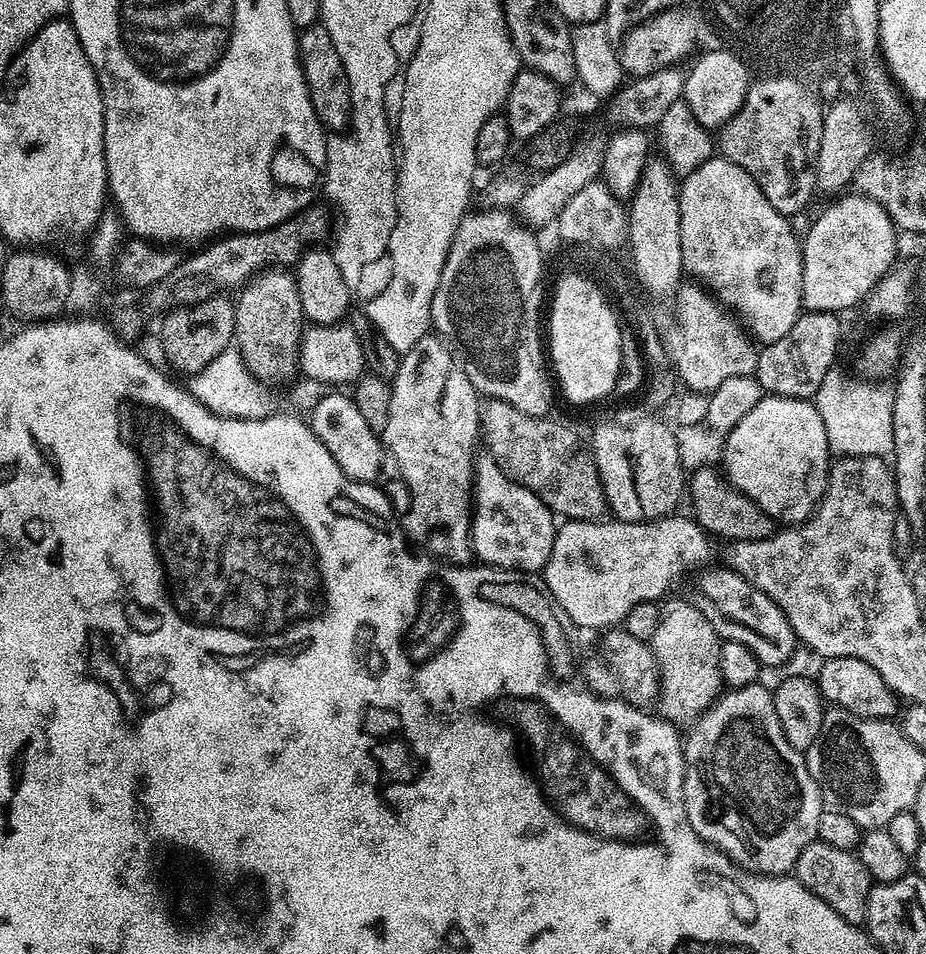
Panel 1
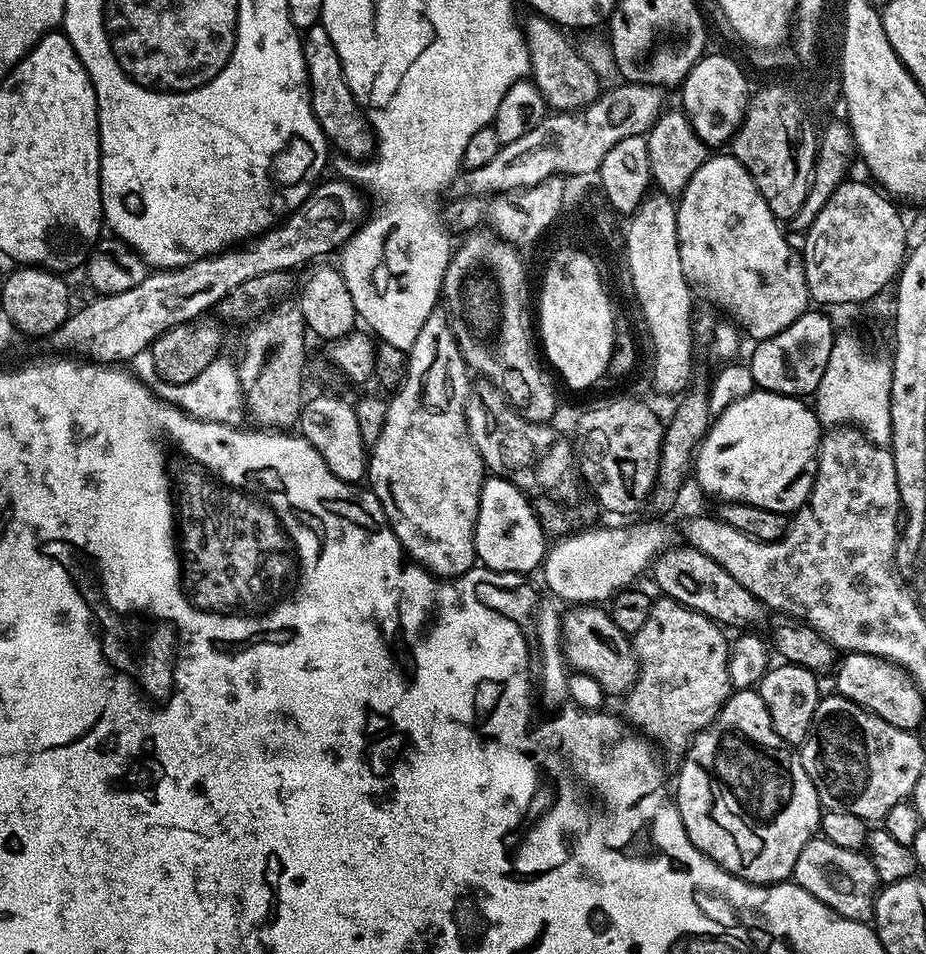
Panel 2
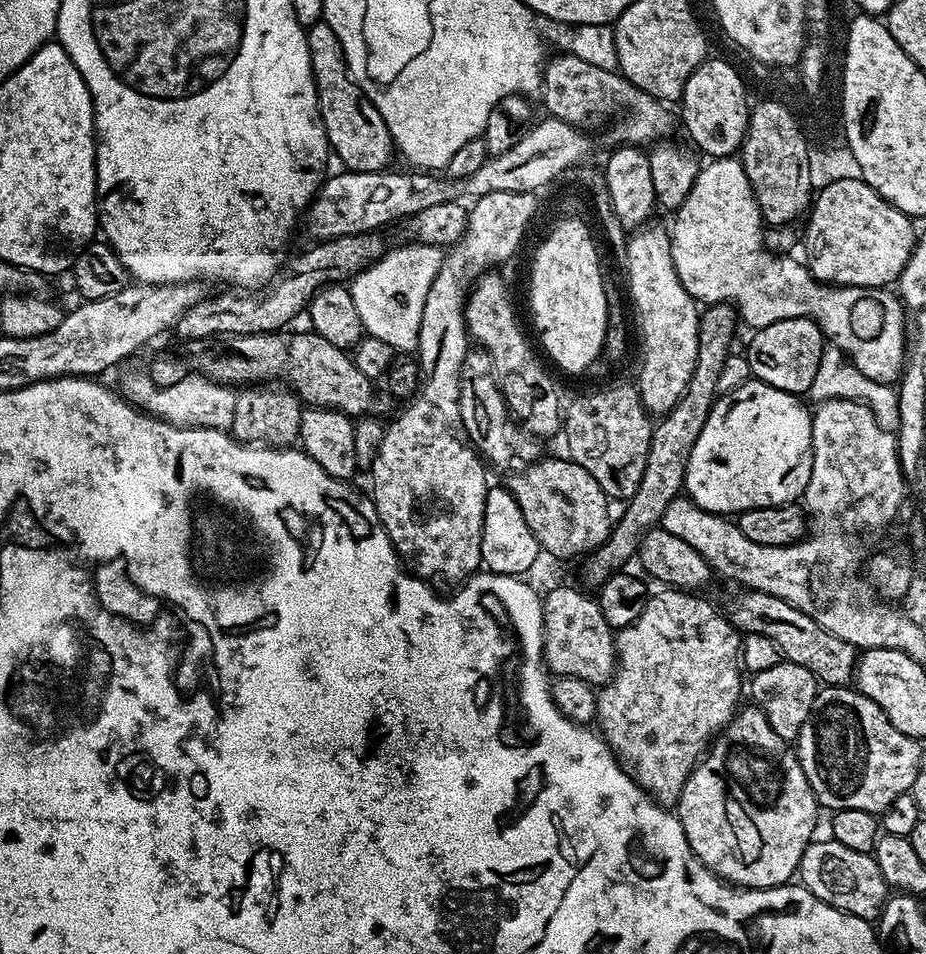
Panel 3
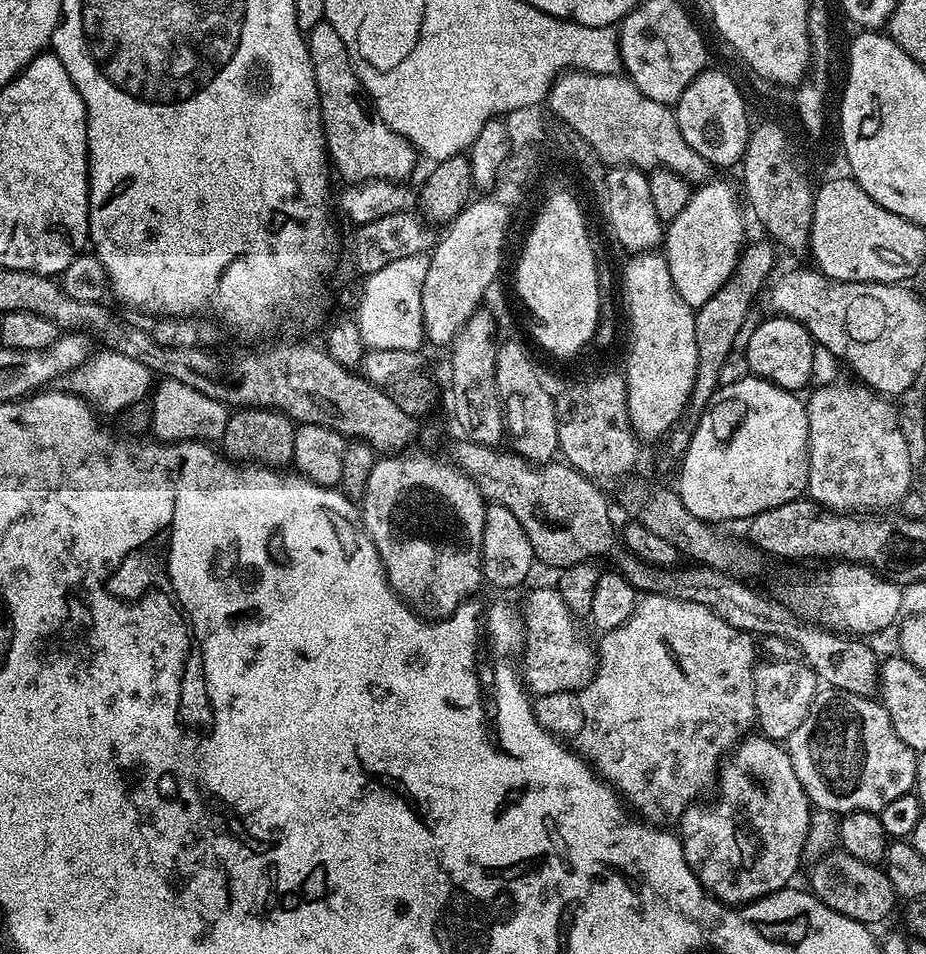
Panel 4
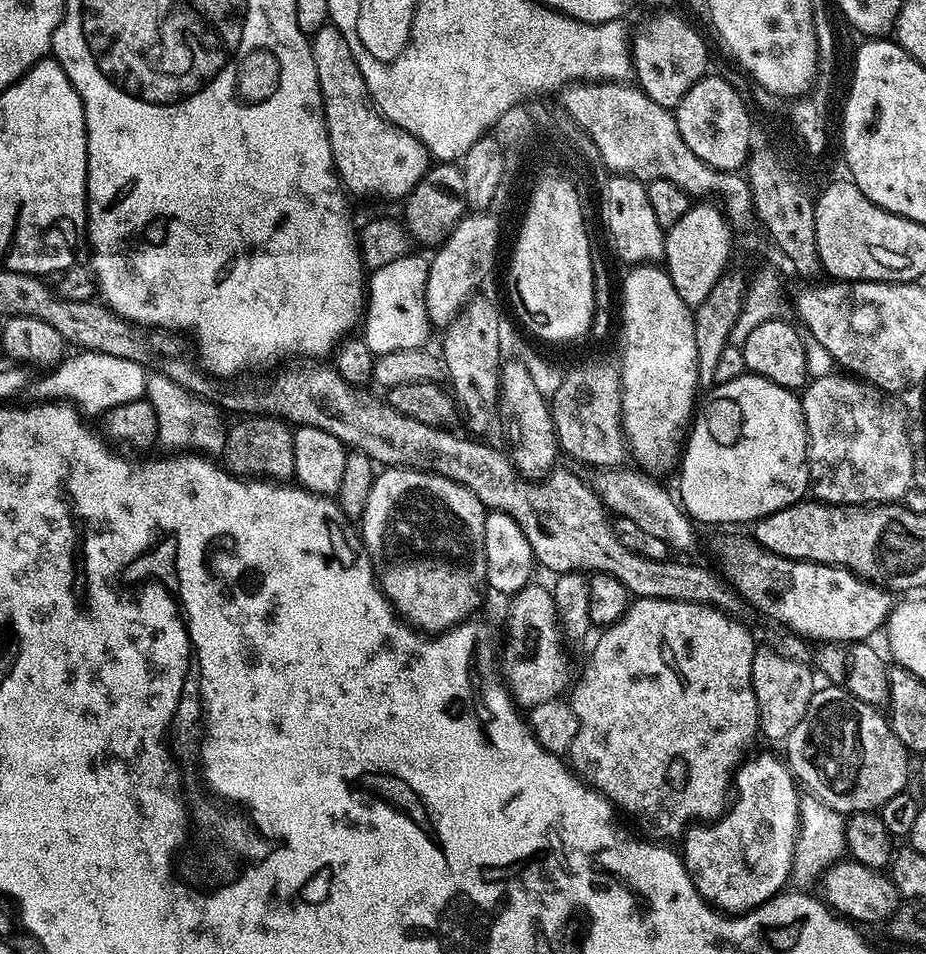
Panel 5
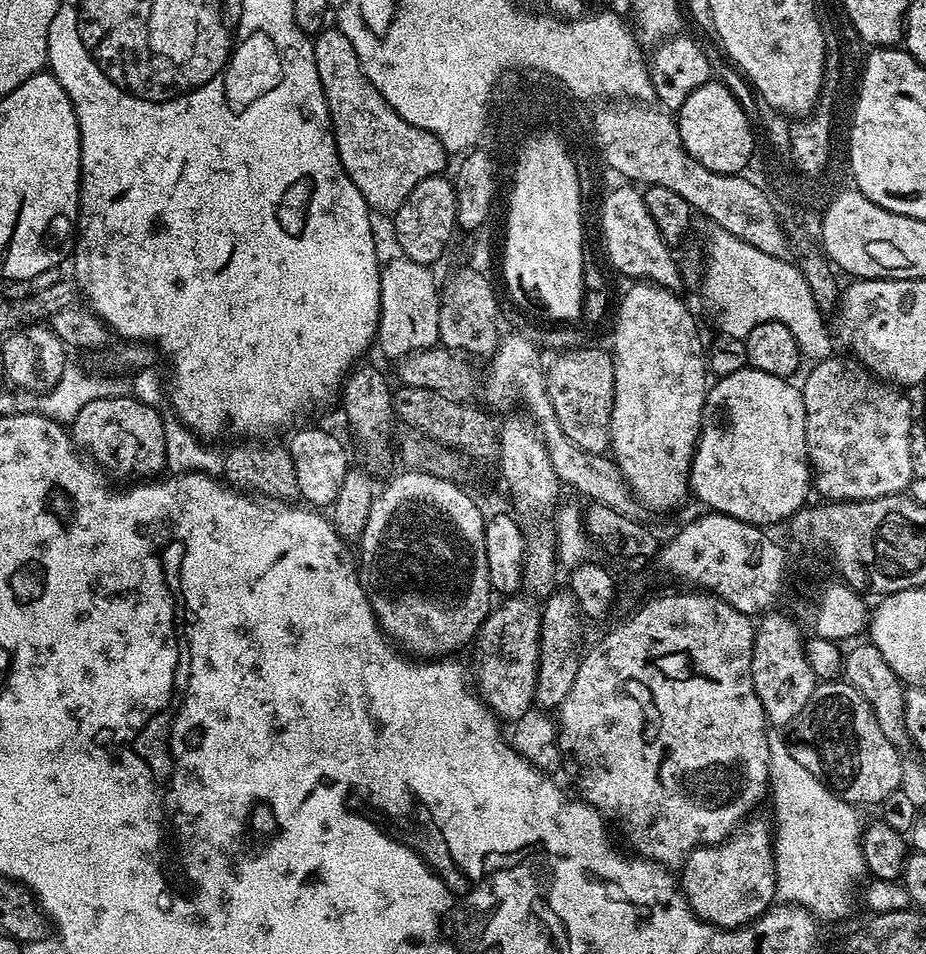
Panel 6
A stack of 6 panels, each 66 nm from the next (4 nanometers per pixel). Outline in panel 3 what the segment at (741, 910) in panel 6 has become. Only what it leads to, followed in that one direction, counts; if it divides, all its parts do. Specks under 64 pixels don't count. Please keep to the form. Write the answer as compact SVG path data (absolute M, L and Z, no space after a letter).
M741 707L733 716L731 724L711 741L710 747L716 751L716 754L710 758L710 762L706 762L706 766L696 765L696 769L682 786L682 794L674 805L674 811L680 818L680 825L686 834L686 842L690 842L690 850L714 875L737 888L779 888L780 885L789 883L797 875L802 854L814 839L812 831L816 828L818 805L810 782L800 765L800 759L790 747L789 741L778 738L778 734L774 734L774 730L766 722L760 708L747 707Z

